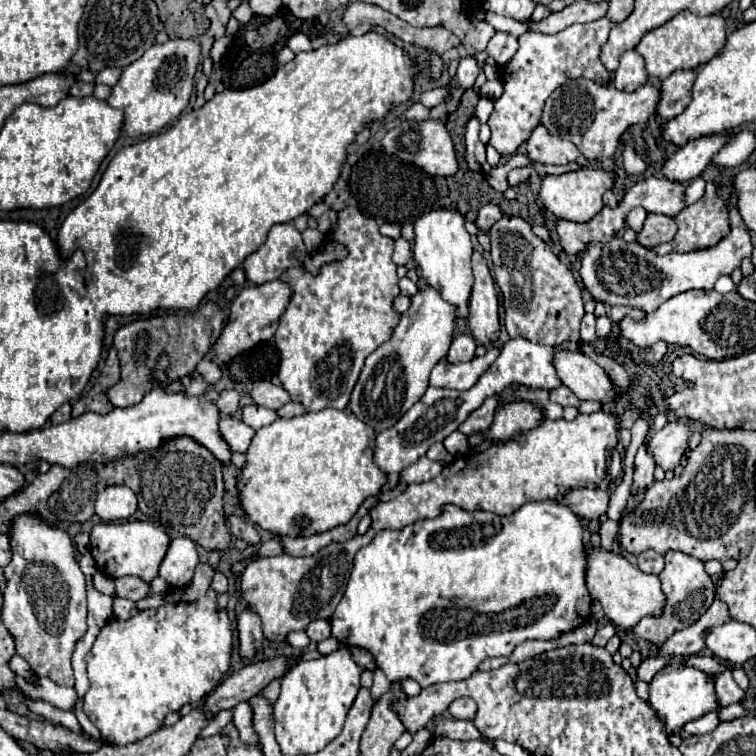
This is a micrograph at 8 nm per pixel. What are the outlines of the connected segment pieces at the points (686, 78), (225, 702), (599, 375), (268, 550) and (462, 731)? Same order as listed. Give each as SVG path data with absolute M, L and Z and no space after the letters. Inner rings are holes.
M681 69L671 73L665 81L661 81L661 101L657 105L657 115L665 121L675 119L685 111L691 101L693 81L697 77L697 69Z
M277 657L271 661L261 661L247 665L241 671L227 677L205 701L211 719L225 709L235 709L241 701L247 701L263 687L267 687L275 677L281 677L287 667L287 657Z
M563 347L555 349L553 367L561 383L583 401L593 399L599 403L609 403L617 397L617 391L605 369L581 351L569 351Z
M271 539L271 541L265 541L257 551L255 551L255 557L257 559L263 559L263 557L271 557L271 555L281 555L283 549L279 545L279 539Z
M445 715L443 719L437 719L433 723L431 737L445 737L451 741L473 741L473 739L481 739L483 735L471 721L459 721Z

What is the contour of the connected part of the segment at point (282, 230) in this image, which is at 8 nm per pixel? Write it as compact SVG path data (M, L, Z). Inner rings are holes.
M281 223L271 227L267 241L245 259L243 269L249 283L263 285L279 279L289 267L301 265L305 255L301 233L291 223Z

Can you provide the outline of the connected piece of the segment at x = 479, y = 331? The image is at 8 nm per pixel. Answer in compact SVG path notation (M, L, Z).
M473 253L471 267L475 283L469 297L469 327L479 343L491 345L499 339L499 307L495 281L481 253Z

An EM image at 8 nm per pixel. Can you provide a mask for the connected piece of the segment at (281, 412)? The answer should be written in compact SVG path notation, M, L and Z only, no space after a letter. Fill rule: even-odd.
M287 403L281 409L277 409L279 417L295 417L295 415L301 415L301 413L305 413L305 409L299 403Z

